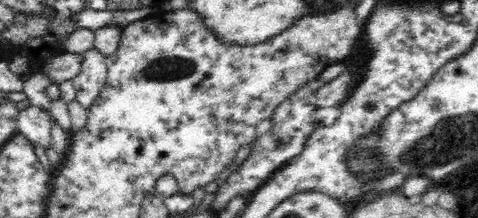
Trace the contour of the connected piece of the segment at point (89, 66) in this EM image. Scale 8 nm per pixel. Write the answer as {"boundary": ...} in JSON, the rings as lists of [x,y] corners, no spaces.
{"boundary":[[[93,47],[84,53],[81,69],[73,77],[73,86],[77,90],[75,101],[84,109],[89,109],[101,94],[106,83],[108,69],[106,57]]]}

